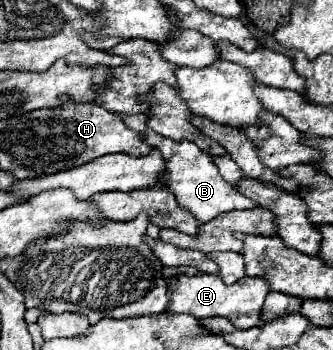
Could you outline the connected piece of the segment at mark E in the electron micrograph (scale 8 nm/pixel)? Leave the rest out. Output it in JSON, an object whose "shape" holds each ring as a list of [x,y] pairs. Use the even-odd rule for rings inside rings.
{"shape":[[[178,275],[172,279],[168,285],[168,295],[170,295],[170,309],[166,315],[180,315],[180,313],[190,313],[194,317],[226,317],[234,327],[246,329],[246,327],[256,327],[260,323],[260,309],[264,303],[264,297],[268,293],[268,285],[260,277],[244,277],[240,283],[226,285],[218,275]]]}

